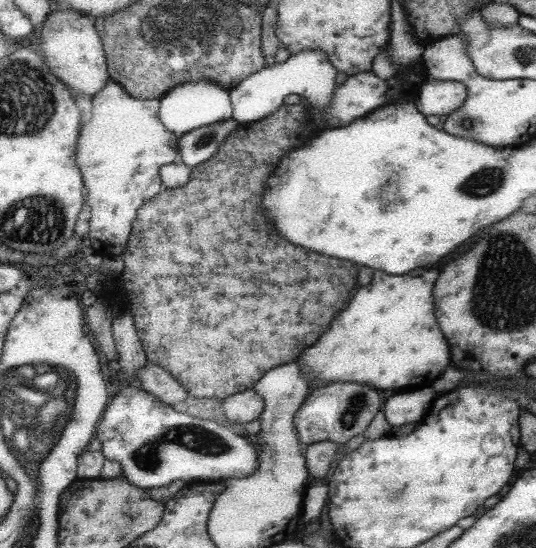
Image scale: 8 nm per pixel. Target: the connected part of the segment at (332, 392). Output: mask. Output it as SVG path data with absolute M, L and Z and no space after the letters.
M332 382L324 388L310 392L299 412L295 414L295 434L298 434L302 444L330 441L344 450L344 444L352 436L364 432L378 410L380 410L380 396L372 388L354 382Z

